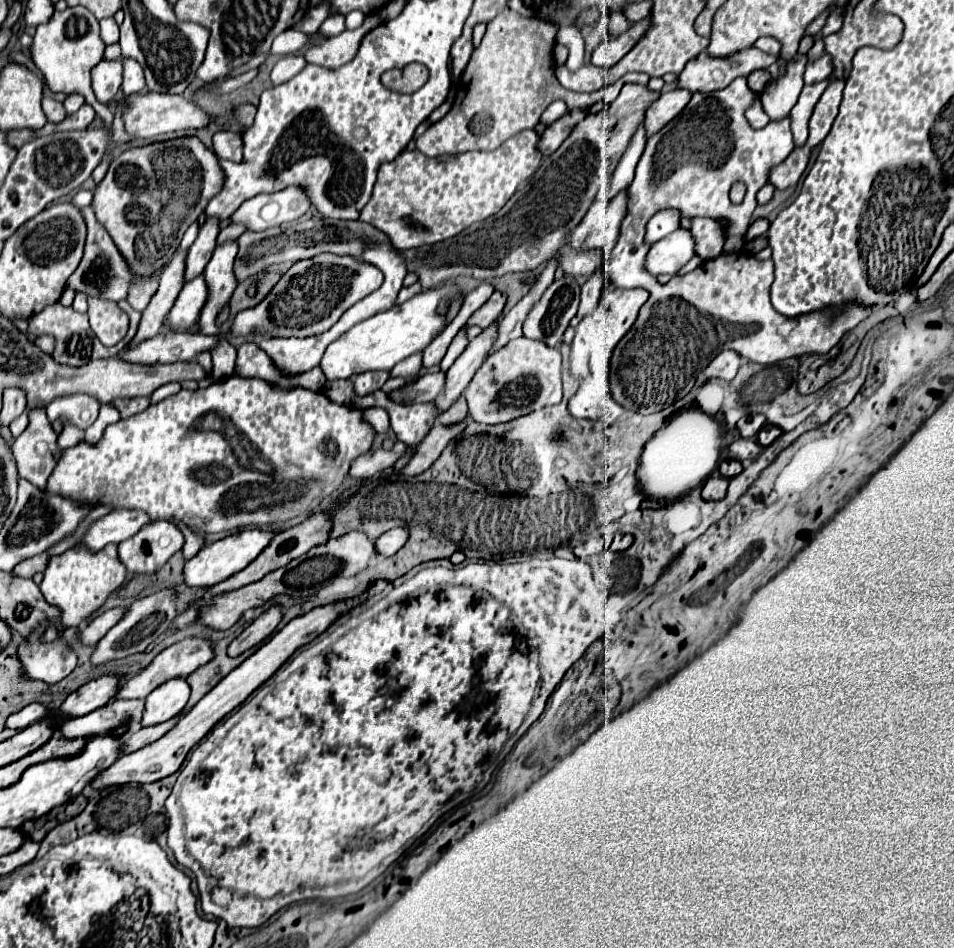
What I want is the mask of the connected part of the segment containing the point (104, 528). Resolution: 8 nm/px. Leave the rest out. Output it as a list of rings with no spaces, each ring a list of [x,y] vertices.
[[[115,509],[103,519],[95,521],[85,539],[81,541],[91,551],[99,551],[109,543],[121,543],[153,523],[153,519],[145,511],[131,511],[131,509]]]

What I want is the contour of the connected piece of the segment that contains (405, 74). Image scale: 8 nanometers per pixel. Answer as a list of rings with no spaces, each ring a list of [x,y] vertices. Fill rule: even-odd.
[[[420,63],[408,64],[401,73],[391,69],[383,75],[383,85],[387,89],[395,89],[401,93],[411,94],[420,89],[428,80],[429,72]]]

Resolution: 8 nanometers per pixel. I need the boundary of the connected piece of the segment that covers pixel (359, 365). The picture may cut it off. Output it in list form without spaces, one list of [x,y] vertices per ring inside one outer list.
[[[445,285],[441,289],[429,289],[389,311],[383,311],[379,315],[373,315],[357,323],[355,327],[351,327],[347,333],[343,333],[337,341],[333,341],[327,347],[319,363],[325,379],[327,381],[349,379],[351,375],[359,375],[365,371],[377,371],[377,369],[391,371],[405,357],[417,351],[423,351],[431,343],[433,335],[445,325],[445,315],[437,315],[439,301],[443,297],[447,297],[447,301],[453,301],[453,297],[459,291],[461,291],[459,285]]]

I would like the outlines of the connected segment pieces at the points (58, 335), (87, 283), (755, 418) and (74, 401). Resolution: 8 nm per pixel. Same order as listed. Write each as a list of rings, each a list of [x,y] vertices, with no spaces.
[[[121,301],[119,307],[129,315],[131,323],[129,323],[129,331],[127,331],[125,339],[119,341],[115,347],[105,347],[105,345],[101,345],[101,341],[95,337],[95,333],[93,333],[91,327],[89,327],[87,315],[77,313],[77,311],[73,311],[71,307],[63,307],[61,303],[49,305],[49,307],[45,307],[43,313],[33,315],[31,321],[29,321],[29,327],[31,327],[31,333],[37,335],[37,337],[49,333],[49,335],[53,335],[53,337],[57,339],[55,353],[53,353],[53,357],[55,357],[57,363],[63,363],[63,365],[69,365],[69,367],[81,367],[81,365],[93,361],[93,359],[109,359],[109,357],[115,357],[115,355],[117,355],[119,351],[123,351],[123,347],[127,347],[129,341],[135,337],[137,327],[139,327],[139,321],[141,321],[141,313],[135,311],[127,301]]]
[[[85,207],[83,215],[87,221],[87,229],[89,229],[87,243],[85,243],[85,255],[83,255],[77,271],[69,277],[67,287],[81,291],[85,295],[91,295],[91,297],[109,299],[109,301],[117,303],[127,297],[127,283],[131,281],[131,271],[127,271],[127,263],[123,263],[123,257],[119,255],[115,243],[111,243],[111,237],[107,235],[105,227],[99,225],[99,221],[95,219],[93,207]]]
[[[755,413],[755,415],[745,415],[737,421],[737,429],[741,433],[741,437],[755,437],[759,433],[759,429],[765,423],[765,415]]]
[[[77,393],[77,395],[57,397],[55,401],[51,401],[45,407],[45,411],[47,411],[49,421],[61,419],[61,421],[69,421],[69,423],[77,425],[79,429],[87,429],[89,425],[95,423],[95,419],[99,415],[99,407],[101,407],[101,403],[95,401],[95,397]]]

